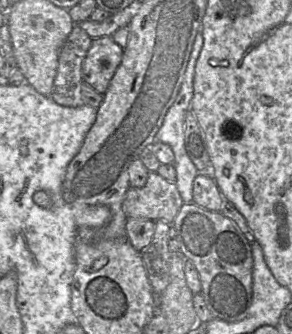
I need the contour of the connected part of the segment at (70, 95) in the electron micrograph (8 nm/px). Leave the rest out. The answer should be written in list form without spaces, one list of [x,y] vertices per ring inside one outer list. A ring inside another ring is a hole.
[[[75,25],[64,43],[50,95],[57,104],[73,108],[84,105],[81,95],[82,63],[92,40],[79,25]]]

